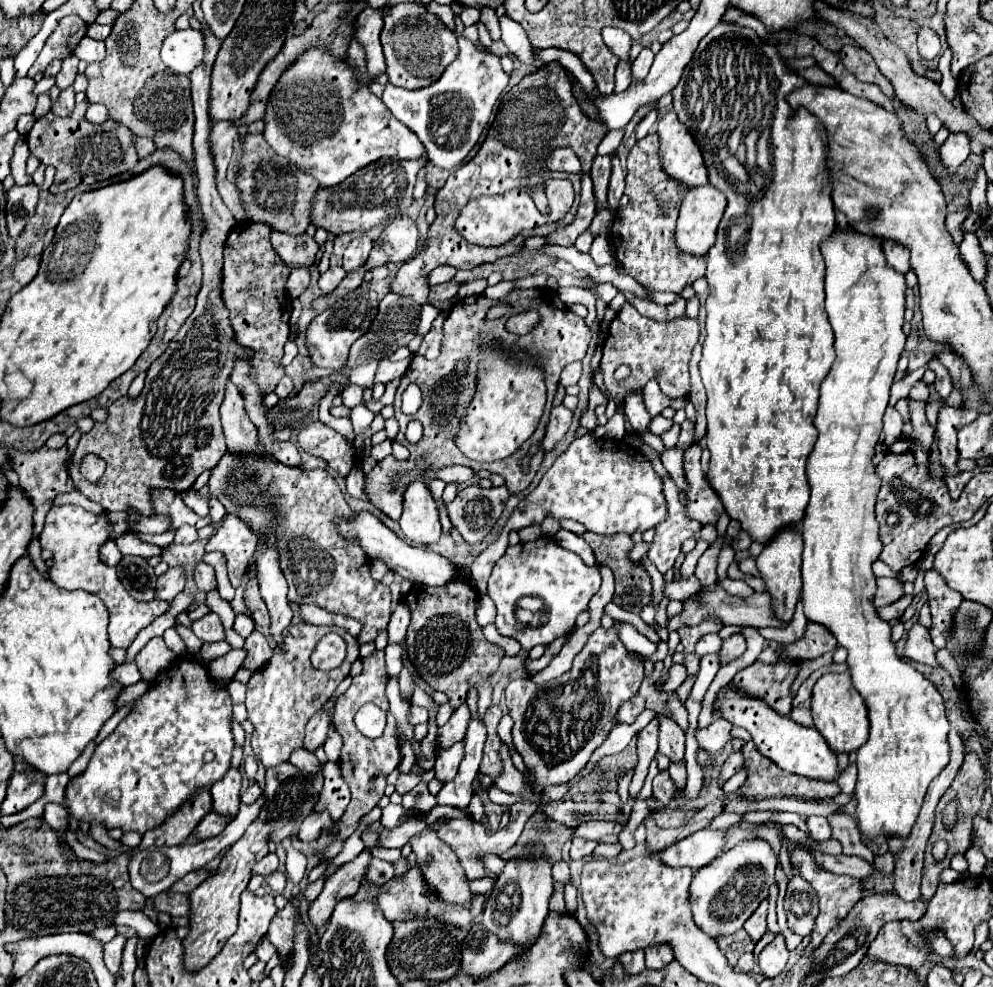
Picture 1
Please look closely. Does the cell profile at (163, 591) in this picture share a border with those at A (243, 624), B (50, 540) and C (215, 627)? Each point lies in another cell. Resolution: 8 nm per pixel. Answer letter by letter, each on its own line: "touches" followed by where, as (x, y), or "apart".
A: apart
B: touches (161, 600)
C: apart

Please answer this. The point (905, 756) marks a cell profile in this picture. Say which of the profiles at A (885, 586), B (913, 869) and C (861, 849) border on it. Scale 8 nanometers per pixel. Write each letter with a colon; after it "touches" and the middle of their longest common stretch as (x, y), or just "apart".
A: touches (874, 595)
B: touches (927, 790)
C: touches (861, 836)

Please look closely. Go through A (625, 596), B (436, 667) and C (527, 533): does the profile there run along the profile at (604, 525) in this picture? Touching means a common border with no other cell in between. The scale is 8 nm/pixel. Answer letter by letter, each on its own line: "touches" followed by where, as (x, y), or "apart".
A: touches (608, 535)
B: touches (469, 573)
C: touches (528, 525)

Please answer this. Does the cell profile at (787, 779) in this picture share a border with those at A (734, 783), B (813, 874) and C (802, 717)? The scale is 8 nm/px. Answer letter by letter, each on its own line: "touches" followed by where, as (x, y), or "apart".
A: touches (745, 778)
B: apart
C: apart

